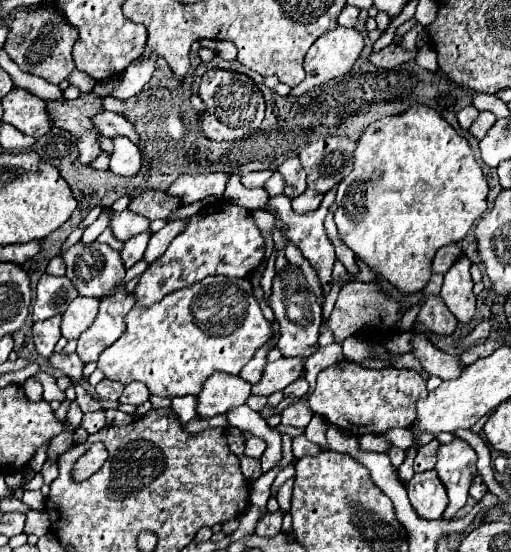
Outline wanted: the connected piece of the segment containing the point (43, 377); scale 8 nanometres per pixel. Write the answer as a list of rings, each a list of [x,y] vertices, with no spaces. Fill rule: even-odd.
[[[38,372],[34,378],[38,378],[42,382],[43,386],[43,399],[50,402],[52,400],[60,400],[63,402],[65,400],[65,395],[62,390],[58,390],[56,386],[56,379],[44,372]]]

